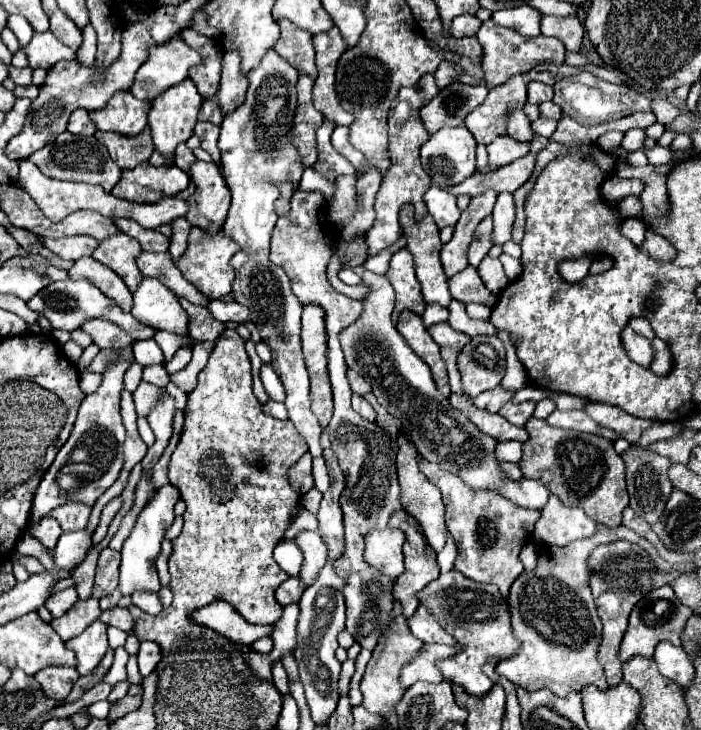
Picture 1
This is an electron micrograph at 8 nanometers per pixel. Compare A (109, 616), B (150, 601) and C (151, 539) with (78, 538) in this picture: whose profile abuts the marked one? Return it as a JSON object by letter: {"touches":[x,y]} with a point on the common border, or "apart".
{"A":"apart","B":"apart","C":"apart"}

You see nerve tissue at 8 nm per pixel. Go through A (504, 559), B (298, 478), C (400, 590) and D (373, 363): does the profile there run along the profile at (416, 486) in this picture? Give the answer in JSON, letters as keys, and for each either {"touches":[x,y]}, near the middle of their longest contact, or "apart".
{"A":{"touches":[438,489]},"B":"apart","C":{"touches":[420,527]},"D":{"touches":[415,448]}}

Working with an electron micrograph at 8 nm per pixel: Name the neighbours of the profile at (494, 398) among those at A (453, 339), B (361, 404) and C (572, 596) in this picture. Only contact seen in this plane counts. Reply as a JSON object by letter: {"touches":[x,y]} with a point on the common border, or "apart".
{"A":"apart","B":"apart","C":"apart"}

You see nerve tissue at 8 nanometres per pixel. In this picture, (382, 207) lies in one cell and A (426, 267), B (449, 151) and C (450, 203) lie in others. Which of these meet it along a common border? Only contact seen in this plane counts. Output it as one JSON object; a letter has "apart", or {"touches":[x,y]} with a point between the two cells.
{"A":{"touches":[413,214]},"B":{"touches":[421,163]},"C":{"touches":[424,200]}}

